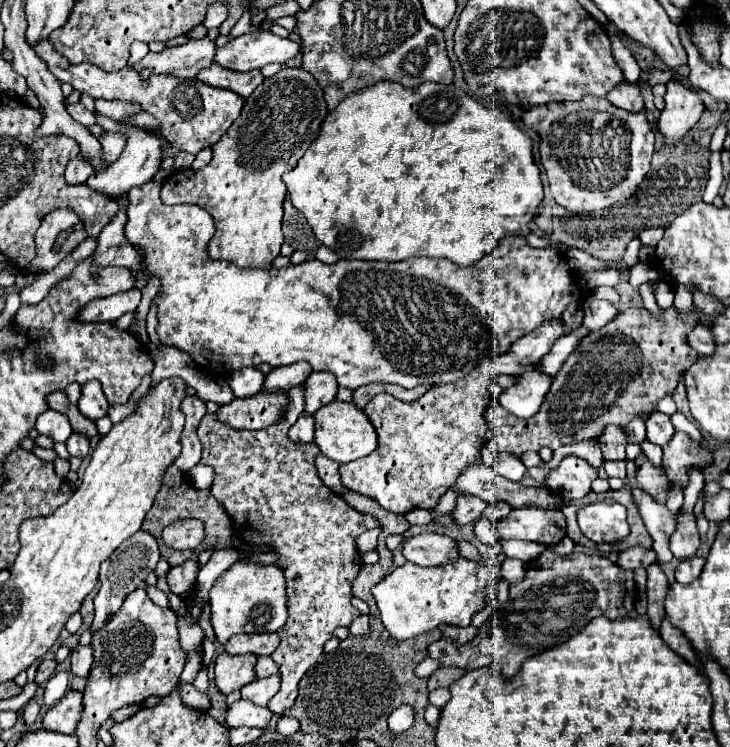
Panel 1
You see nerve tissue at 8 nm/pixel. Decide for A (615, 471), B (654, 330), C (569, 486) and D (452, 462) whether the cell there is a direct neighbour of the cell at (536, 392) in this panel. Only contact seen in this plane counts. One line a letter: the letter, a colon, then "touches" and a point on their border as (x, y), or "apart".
A: apart
B: touches (533, 414)
C: apart
D: touches (527, 370)

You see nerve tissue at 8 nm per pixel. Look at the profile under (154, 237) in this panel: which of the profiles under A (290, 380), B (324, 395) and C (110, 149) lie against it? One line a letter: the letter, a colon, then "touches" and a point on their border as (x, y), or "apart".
A: touches (294, 363)
B: touches (331, 373)
C: apart

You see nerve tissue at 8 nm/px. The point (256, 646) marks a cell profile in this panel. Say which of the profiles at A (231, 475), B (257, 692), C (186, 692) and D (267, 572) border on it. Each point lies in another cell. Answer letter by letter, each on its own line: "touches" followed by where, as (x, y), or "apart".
A: touches (279, 643)
B: apart
C: apart
D: touches (249, 633)

